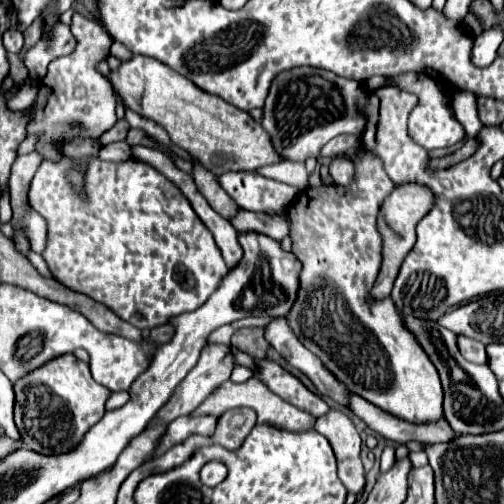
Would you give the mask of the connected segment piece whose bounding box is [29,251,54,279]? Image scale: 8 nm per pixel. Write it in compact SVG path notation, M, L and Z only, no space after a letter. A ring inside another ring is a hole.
M31 251L29 253L29 260L37 271L44 277L54 279L44 259L37 253Z

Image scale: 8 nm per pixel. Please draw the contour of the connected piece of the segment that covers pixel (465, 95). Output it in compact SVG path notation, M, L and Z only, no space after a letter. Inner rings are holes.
M455 92L453 110L455 110L455 116L459 116L459 122L465 126L467 136L477 138L479 132L485 128L485 124L479 118L477 98L471 96L471 92Z

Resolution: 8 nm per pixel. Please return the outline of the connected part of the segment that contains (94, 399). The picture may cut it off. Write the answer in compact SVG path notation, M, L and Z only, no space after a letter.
M65 354L15 382L15 396L15 424L27 448L39 454L63 454L71 452L103 418L111 390L93 380L87 362Z

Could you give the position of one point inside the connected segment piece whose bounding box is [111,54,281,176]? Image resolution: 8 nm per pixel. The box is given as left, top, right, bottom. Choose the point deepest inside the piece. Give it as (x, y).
(223, 138)

